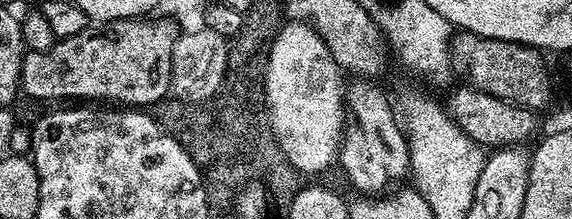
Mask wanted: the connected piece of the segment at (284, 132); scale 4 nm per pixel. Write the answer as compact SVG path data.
M288 22L281 27L280 33L274 38L272 49L268 55L268 65L264 68L264 79L269 89L268 97L271 99L272 120L275 125L276 136L279 137L278 143L279 145L283 145L281 152L288 153L288 164L294 166L302 174L308 174L308 172L324 172L331 164L335 165L337 163L342 131L346 126L346 110L342 101L342 83L340 84L340 76L342 77L340 65L334 62L330 50L326 50L326 42L322 42L322 38L318 38L318 34L310 25Z

